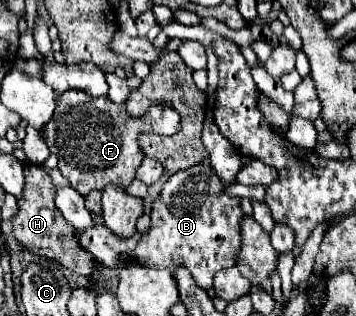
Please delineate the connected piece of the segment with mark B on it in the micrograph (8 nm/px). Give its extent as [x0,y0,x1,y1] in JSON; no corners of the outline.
[77,162,245,290]

